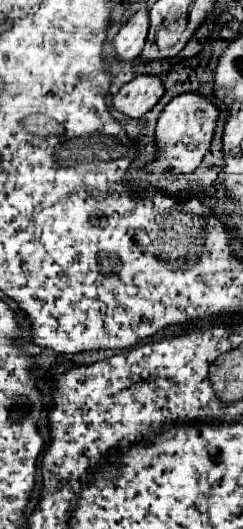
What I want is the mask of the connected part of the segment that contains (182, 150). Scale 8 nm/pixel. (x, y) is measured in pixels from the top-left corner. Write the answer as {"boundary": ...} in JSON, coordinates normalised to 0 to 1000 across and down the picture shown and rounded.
{"boundary":[[[770,172],[712,183],[646,229],[638,259],[646,259],[654,297],[613,312],[613,323],[638,331],[687,327],[687,323],[794,327],[819,316],[844,289],[860,285],[893,225],[901,225],[901,202],[877,191],[827,183],[819,176]]]}

